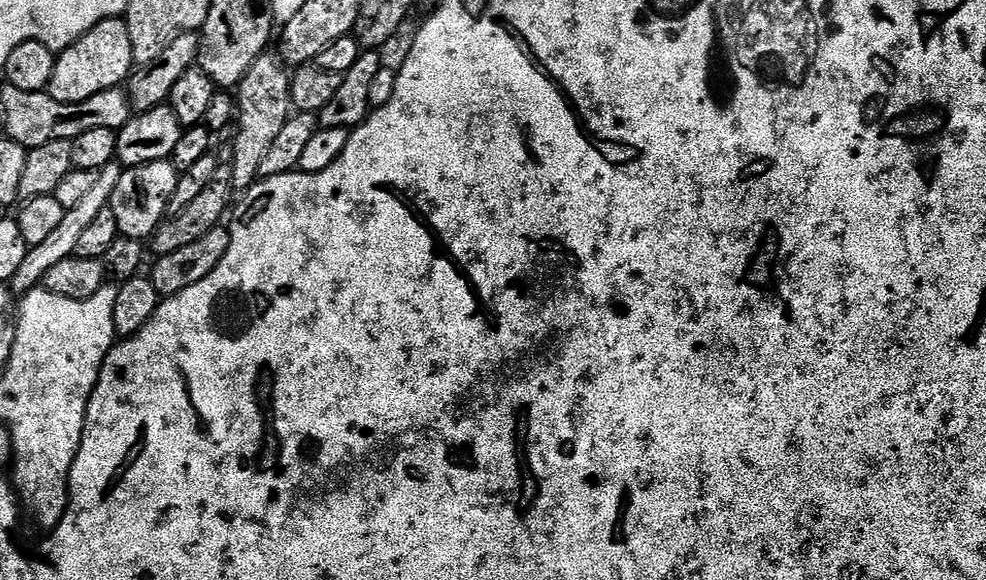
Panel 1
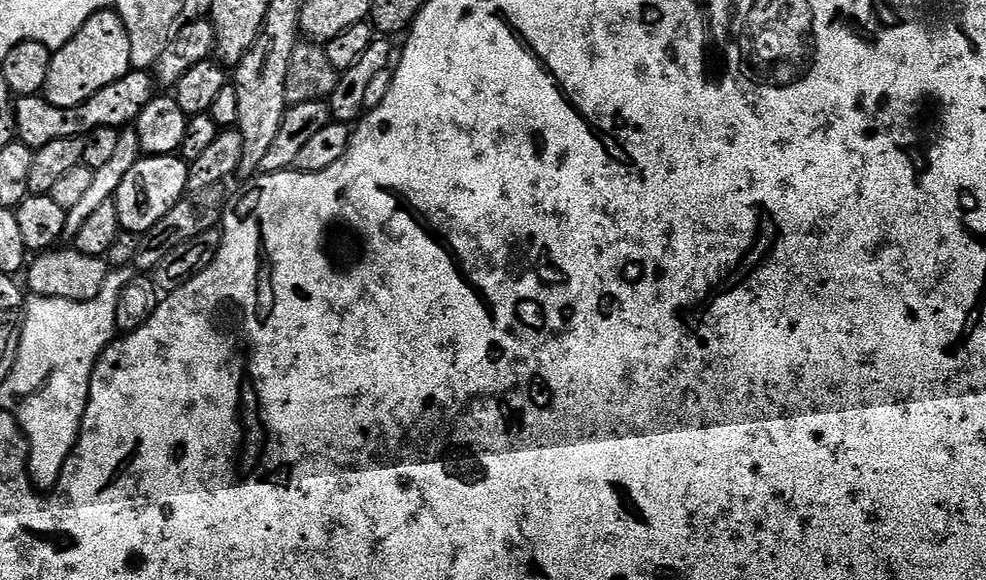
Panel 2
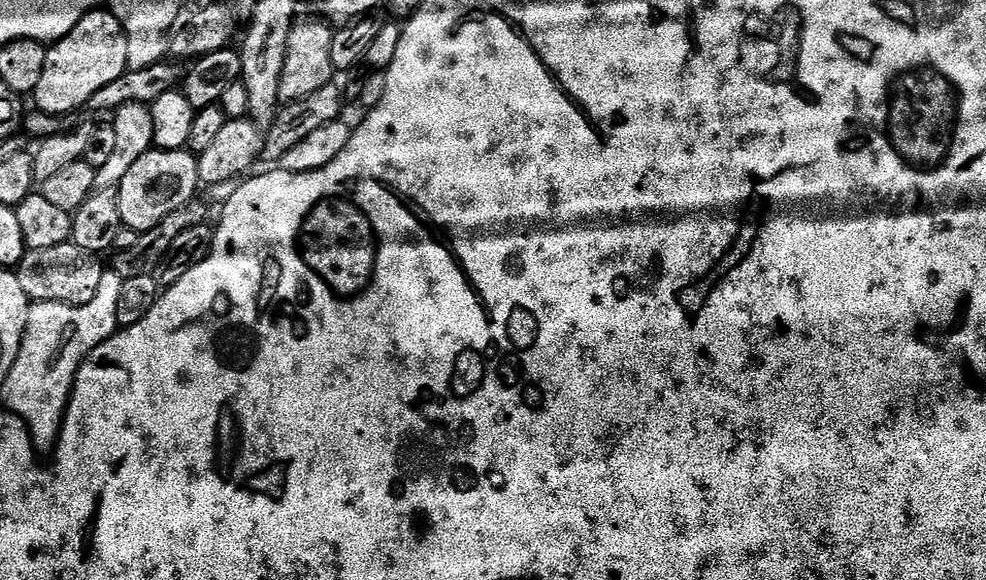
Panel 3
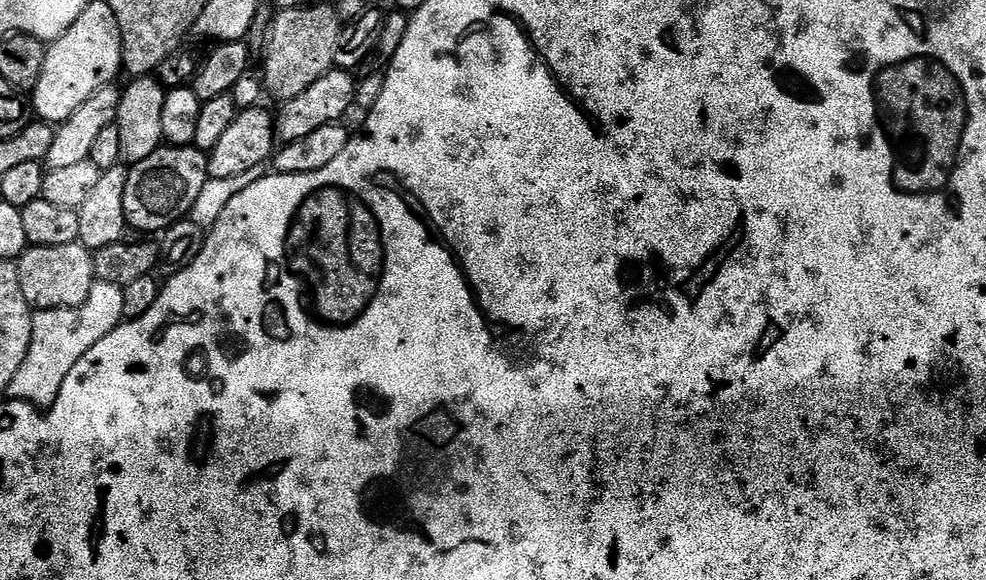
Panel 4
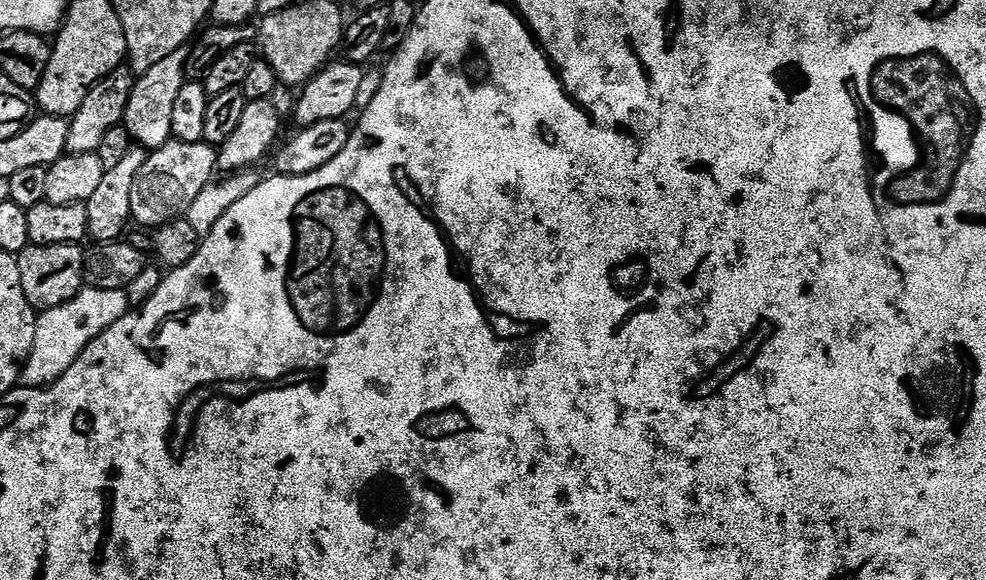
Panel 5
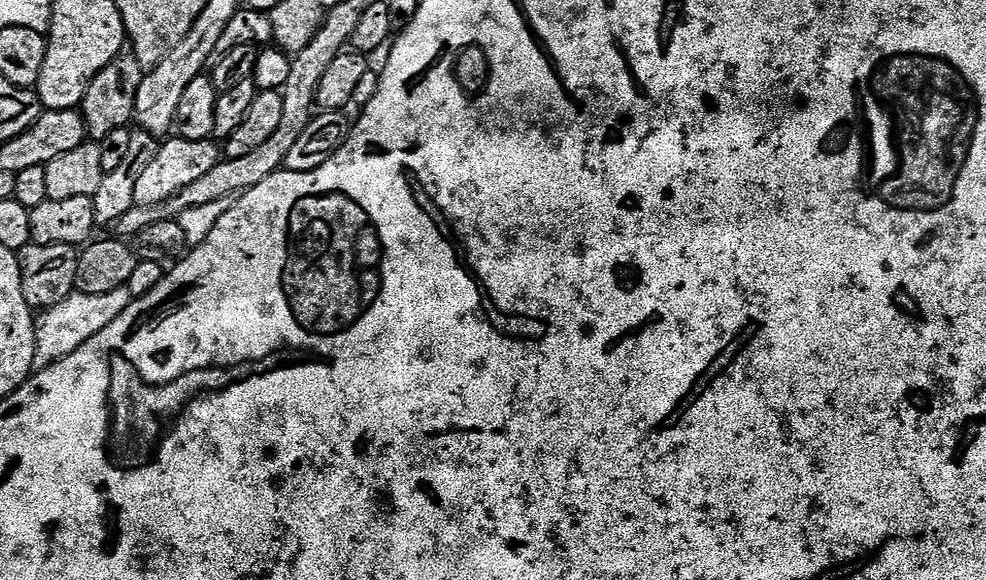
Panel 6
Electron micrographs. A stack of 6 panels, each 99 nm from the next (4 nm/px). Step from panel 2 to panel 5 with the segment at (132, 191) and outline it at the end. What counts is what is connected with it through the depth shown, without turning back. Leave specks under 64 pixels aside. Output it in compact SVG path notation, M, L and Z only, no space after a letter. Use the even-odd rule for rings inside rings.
M171 139L167 144L149 151L148 161L142 166L138 178L134 182L134 191L130 193L130 210L132 211L132 220L135 221L141 229L155 230L161 228L166 222L181 219L191 208L191 204L198 194L202 193L205 187L213 183L217 175L216 166L217 149L211 144L199 143L191 144L181 140Z

